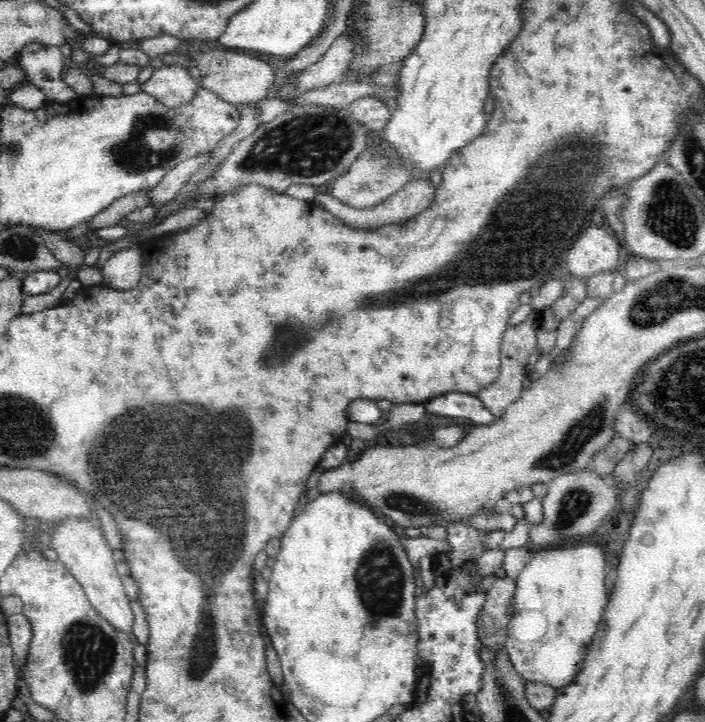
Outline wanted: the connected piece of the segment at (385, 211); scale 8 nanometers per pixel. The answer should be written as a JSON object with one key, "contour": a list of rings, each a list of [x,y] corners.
{"contour":[[[414,177],[411,182],[408,182],[401,192],[392,194],[389,198],[386,198],[382,204],[378,204],[375,208],[352,208],[347,206],[331,196],[331,194],[317,194],[314,201],[322,209],[332,213],[341,222],[356,230],[378,230],[378,228],[384,228],[384,226],[400,226],[404,222],[410,222],[417,214],[424,212],[424,210],[432,206],[435,198],[435,189],[431,184],[430,179]]]}

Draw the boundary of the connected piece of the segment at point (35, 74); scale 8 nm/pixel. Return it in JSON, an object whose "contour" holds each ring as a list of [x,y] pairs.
{"contour":[[[32,42],[20,51],[18,60],[27,72],[29,84],[39,86],[52,102],[67,104],[79,97],[62,79],[64,58],[60,47]]]}

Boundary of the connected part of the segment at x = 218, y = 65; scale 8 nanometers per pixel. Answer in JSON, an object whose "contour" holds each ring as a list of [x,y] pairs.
{"contour":[[[223,48],[205,53],[197,52],[195,58],[203,76],[200,84],[213,90],[222,100],[238,107],[267,98],[270,89],[275,85],[276,70],[279,68],[270,60],[263,60],[257,55]]]}

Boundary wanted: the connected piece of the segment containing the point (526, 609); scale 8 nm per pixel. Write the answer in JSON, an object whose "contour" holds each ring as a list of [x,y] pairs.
{"contour":[[[588,539],[531,554],[530,558],[527,558],[527,565],[515,580],[517,587],[511,600],[506,652],[514,669],[525,681],[543,683],[559,689],[571,684],[584,665],[586,654],[592,646],[609,602],[604,587],[604,570],[607,567],[604,552]]]}

